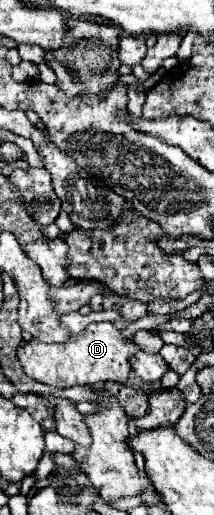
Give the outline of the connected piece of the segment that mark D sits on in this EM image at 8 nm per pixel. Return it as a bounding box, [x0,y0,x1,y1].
[16,322,140,388]

